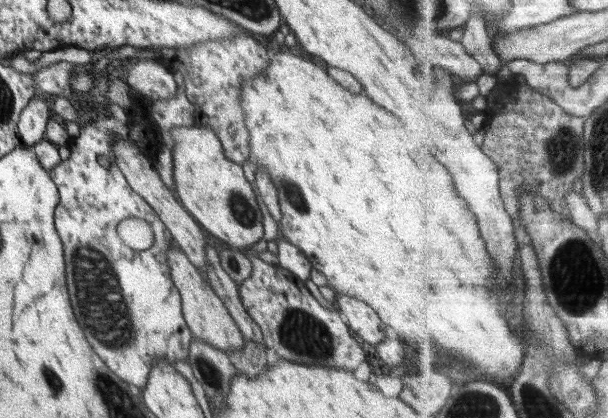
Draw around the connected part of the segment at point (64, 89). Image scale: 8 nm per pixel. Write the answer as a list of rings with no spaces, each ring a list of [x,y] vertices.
[[[57,62],[51,64],[47,68],[41,69],[39,72],[32,74],[34,78],[33,88],[38,88],[44,93],[71,99],[72,87],[70,86],[71,72],[75,68],[75,64],[71,62]]]

